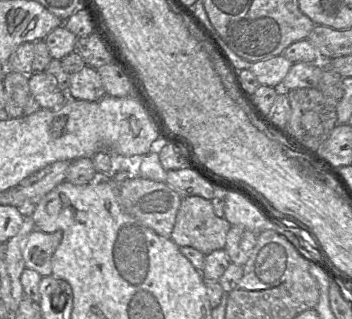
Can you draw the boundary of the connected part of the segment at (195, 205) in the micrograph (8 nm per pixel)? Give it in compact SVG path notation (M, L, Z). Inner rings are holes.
M190 196L181 200L170 238L178 247L192 247L206 256L224 249L231 226L215 215L211 200Z

